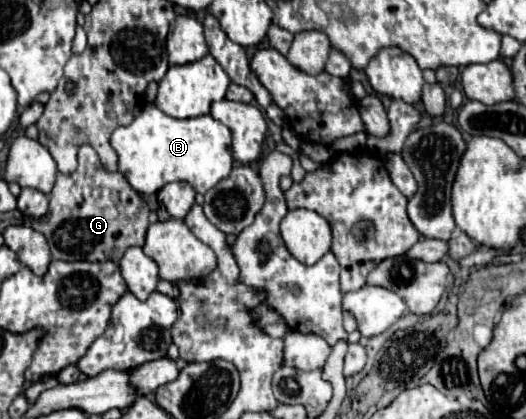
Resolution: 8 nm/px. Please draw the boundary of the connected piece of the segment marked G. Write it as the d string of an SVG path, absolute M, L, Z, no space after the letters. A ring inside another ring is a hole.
M91 145L79 149L77 161L79 165L73 173L57 173L55 187L49 193L49 211L39 219L31 219L29 225L47 237L53 259L121 261L129 247L141 247L145 243L149 207L121 173L107 173L103 169Z

